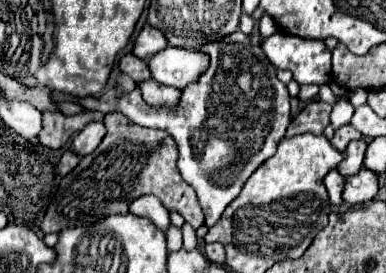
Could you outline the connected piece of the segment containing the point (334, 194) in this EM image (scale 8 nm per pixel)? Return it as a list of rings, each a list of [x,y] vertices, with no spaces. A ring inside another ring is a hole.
[[[331,170],[331,172],[325,176],[323,184],[325,184],[327,192],[329,192],[329,200],[331,200],[331,204],[333,204],[333,206],[341,206],[341,204],[343,204],[341,194],[343,194],[345,178],[343,178],[337,170]]]

